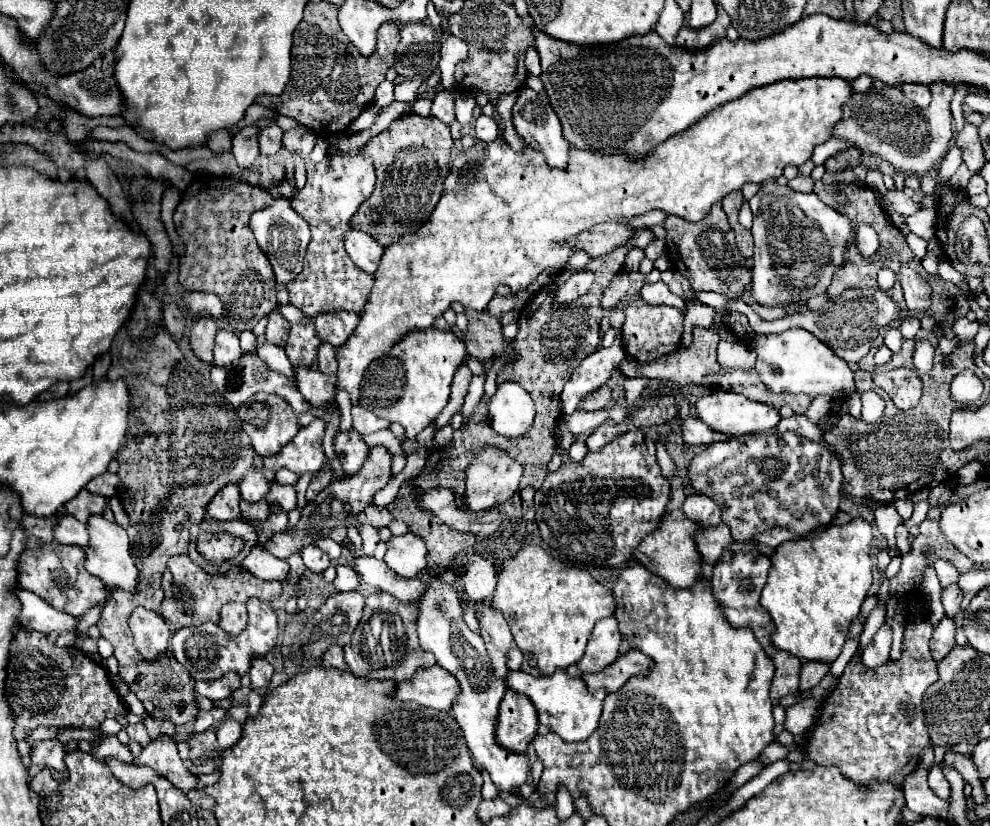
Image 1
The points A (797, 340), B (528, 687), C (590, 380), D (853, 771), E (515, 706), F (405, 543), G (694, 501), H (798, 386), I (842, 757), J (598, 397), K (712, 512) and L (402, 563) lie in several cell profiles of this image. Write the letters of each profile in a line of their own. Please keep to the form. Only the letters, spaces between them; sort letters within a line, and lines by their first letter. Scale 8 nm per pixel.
A H
B
C
D I
E
F L
G K
J

